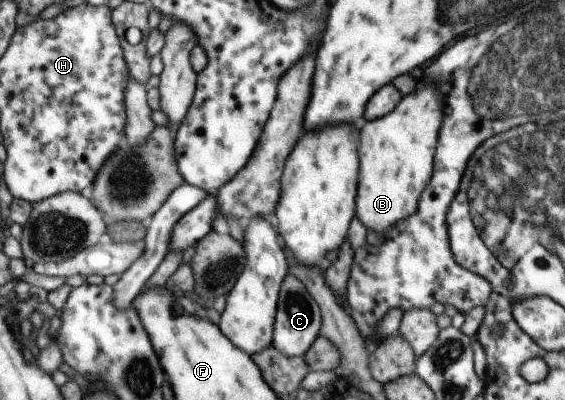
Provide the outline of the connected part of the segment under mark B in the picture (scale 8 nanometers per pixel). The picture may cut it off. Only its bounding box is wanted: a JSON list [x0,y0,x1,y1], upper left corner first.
[356,77,444,233]

